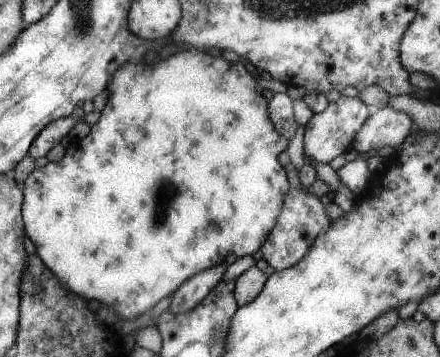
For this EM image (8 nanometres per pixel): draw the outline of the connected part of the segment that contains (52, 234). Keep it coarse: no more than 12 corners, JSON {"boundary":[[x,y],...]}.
{"boundary":[[178,50],[20,186],[68,291],[134,319],[289,190],[258,76]]}

